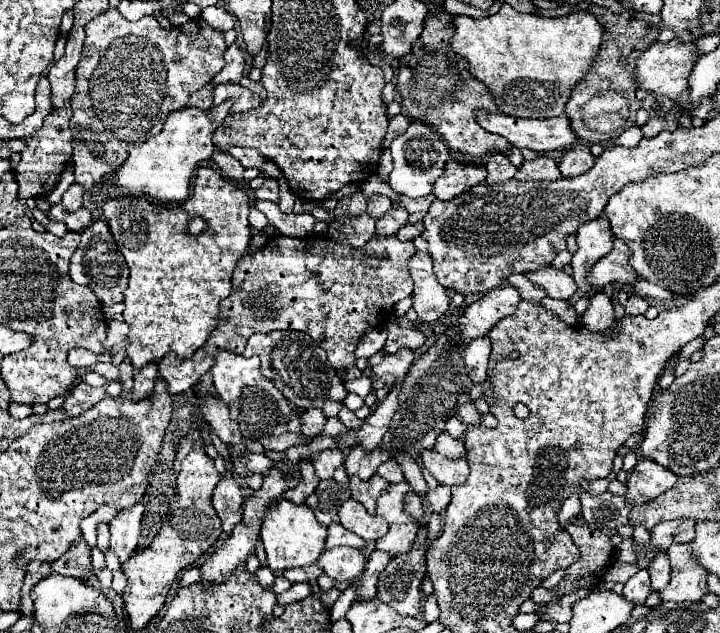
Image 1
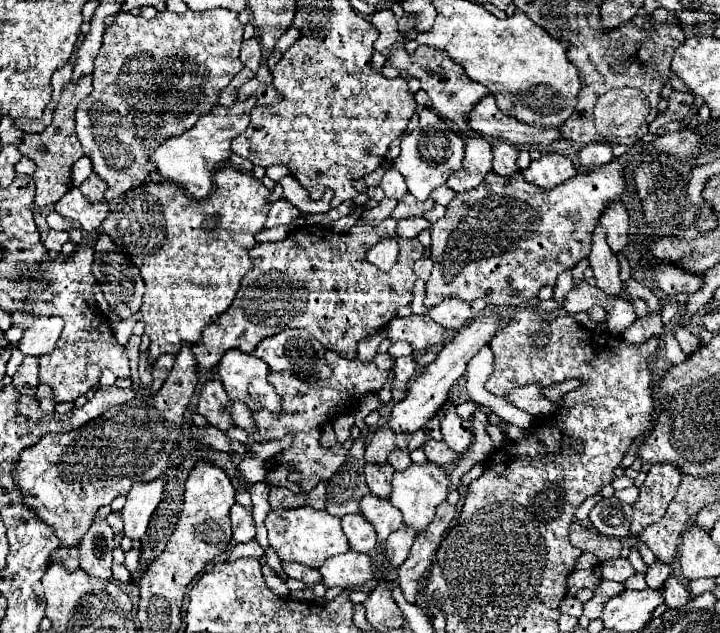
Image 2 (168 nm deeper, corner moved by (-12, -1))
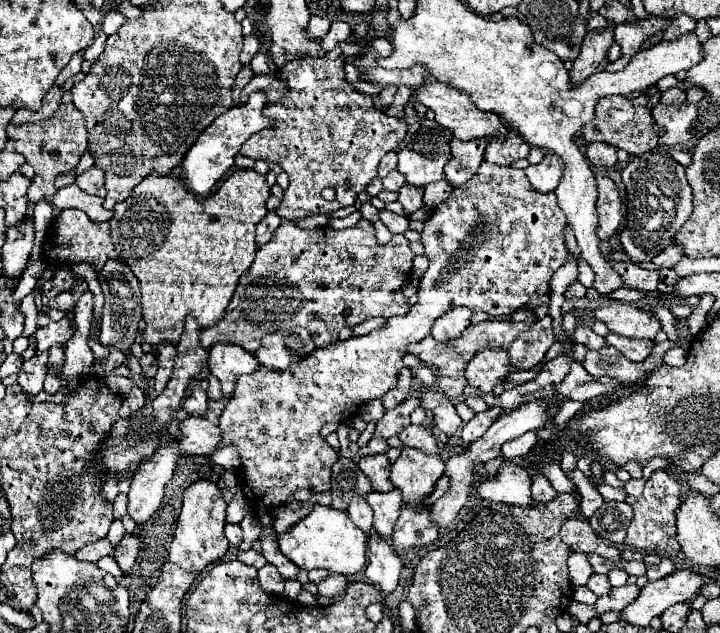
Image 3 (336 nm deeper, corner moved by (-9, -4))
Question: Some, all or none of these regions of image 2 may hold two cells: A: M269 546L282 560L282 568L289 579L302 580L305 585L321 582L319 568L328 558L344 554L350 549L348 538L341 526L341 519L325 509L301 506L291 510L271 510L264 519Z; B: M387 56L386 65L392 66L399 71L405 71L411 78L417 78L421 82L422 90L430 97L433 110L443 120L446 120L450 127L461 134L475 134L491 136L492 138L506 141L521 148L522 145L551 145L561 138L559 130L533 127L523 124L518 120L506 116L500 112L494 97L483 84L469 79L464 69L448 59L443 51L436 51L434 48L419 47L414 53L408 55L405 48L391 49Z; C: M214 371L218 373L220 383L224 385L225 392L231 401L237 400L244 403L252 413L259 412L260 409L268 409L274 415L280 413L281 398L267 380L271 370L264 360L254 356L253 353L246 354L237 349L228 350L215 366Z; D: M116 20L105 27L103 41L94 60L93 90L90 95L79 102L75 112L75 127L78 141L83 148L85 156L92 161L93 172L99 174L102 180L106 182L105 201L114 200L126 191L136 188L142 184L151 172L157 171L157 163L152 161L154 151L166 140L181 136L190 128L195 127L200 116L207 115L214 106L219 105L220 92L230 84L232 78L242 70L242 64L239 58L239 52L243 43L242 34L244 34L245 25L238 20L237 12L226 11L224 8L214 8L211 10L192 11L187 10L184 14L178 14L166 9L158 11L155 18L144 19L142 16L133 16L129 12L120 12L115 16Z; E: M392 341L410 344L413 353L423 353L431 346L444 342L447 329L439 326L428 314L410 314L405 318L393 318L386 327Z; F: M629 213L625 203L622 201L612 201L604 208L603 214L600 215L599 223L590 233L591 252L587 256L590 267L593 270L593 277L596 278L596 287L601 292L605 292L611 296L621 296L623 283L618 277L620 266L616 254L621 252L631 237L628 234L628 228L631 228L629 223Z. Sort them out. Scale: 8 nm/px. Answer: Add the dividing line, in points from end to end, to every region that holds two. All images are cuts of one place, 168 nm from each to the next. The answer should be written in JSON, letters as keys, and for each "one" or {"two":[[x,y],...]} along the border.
{"A":{"two":[[282,561],[295,561],[318,569]]},"B":{"two":[[488,95],[484,95],[469,110],[467,114],[467,127],[469,131]]},"C":"one","D":"one","E":"one","F":{"two":[[598,224],[604,228],[606,234],[605,242],[615,255]]}}

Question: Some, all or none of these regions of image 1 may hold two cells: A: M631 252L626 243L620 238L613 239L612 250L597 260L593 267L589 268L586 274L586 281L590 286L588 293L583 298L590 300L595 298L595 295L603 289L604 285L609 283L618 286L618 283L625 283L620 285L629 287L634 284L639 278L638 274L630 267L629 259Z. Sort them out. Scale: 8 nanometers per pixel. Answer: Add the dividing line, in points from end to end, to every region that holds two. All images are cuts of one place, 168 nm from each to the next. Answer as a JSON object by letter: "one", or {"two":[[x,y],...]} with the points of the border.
{"A":"one"}

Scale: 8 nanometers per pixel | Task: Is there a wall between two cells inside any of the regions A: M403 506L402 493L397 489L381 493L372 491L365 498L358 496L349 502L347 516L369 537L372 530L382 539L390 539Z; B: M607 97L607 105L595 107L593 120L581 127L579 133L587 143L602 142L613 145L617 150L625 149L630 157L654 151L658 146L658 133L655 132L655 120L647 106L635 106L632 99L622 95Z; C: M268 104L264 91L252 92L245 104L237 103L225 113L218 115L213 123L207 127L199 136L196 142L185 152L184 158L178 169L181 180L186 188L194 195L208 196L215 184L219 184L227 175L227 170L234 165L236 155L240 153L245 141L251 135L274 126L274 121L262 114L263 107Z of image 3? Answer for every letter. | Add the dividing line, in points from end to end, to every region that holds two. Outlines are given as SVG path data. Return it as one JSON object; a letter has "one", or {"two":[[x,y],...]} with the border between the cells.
{"A":{"two":[[364,498],[364,501],[373,513],[372,529]]},"B":"one","C":"one"}

